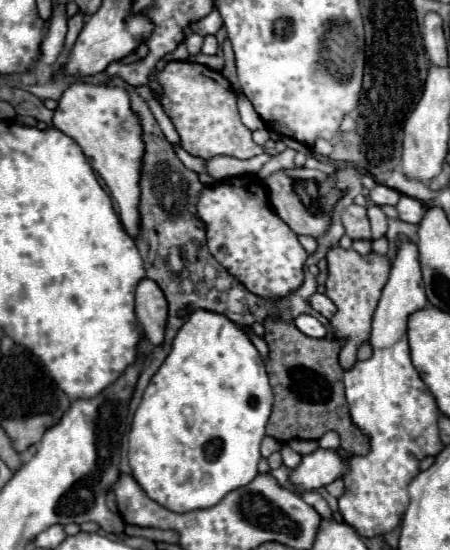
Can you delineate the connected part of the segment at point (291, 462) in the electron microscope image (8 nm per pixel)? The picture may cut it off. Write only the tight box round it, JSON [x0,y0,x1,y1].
[281,445,301,469]

